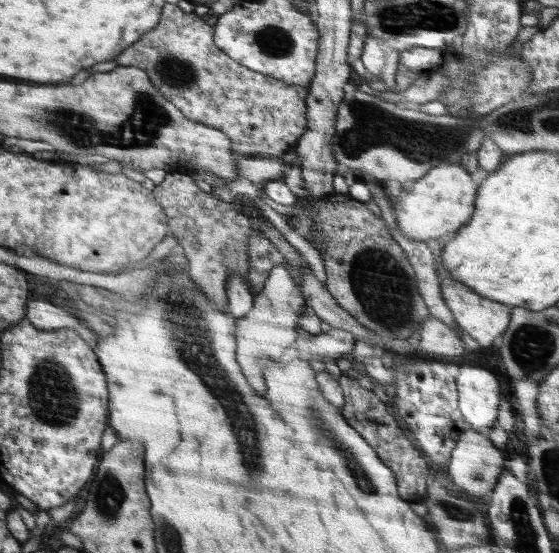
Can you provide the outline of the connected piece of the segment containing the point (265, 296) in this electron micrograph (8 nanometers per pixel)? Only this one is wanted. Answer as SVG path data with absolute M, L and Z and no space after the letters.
M278 267L271 271L265 287L257 295L254 307L243 319L237 321L237 360L247 381L259 395L266 393L263 364L267 360L282 361L281 355L284 355L287 345L291 347L297 339L295 329L303 311L305 299L301 289L287 268Z

